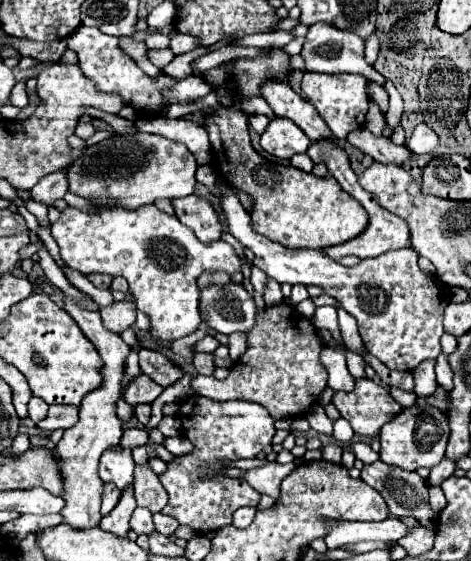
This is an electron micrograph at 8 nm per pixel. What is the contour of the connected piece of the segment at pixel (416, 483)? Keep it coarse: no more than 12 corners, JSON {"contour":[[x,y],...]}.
{"contour":[[383,464],[361,480],[383,496],[391,516],[415,516],[433,530],[427,480]]}

